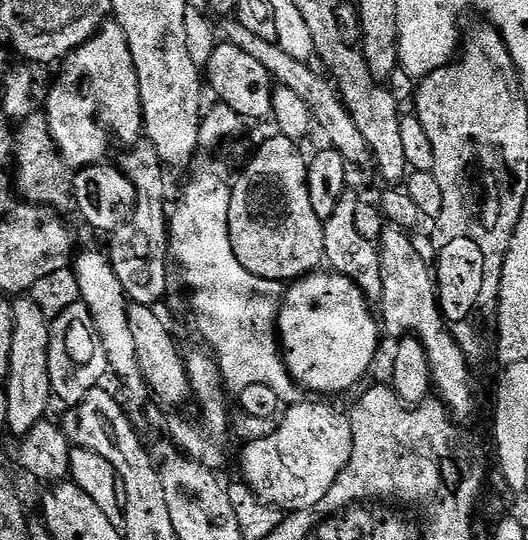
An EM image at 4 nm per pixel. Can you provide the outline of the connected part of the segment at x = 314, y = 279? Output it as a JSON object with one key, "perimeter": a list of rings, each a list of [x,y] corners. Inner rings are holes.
{"perimeter":[[[314,271],[307,276],[302,277],[290,284],[288,288],[284,290],[281,298],[281,313],[277,317],[277,332],[279,334],[279,344],[283,350],[283,356],[285,358],[285,365],[289,368],[290,375],[293,376],[293,380],[301,386],[302,390],[311,392],[313,395],[325,395],[321,393],[345,393],[348,389],[353,389],[365,376],[369,373],[369,368],[373,365],[373,360],[377,357],[377,333],[379,337],[379,321],[369,308],[371,308],[370,302],[366,300],[363,291],[352,282],[351,279],[345,277],[343,274],[339,274],[334,271],[326,271],[327,273],[321,273],[322,271]]]}

